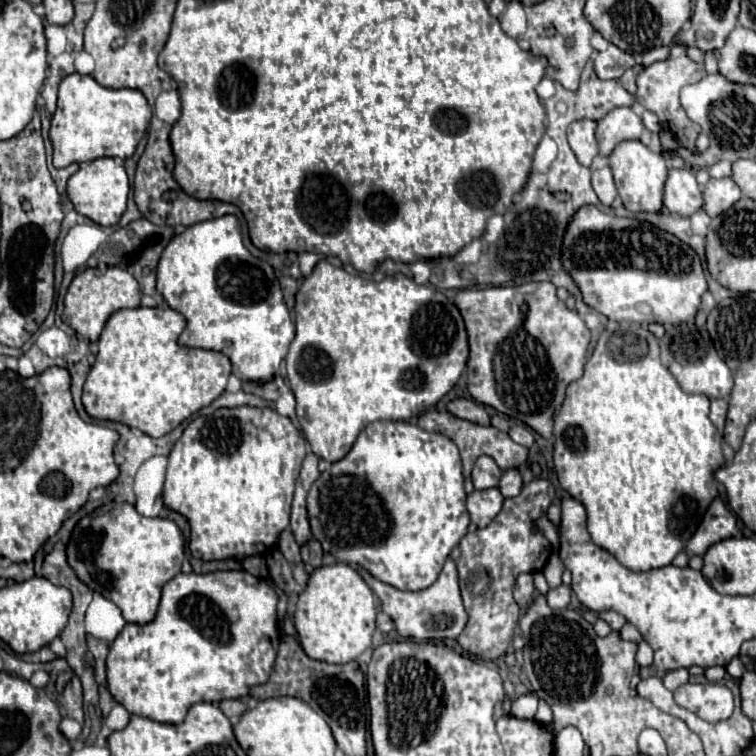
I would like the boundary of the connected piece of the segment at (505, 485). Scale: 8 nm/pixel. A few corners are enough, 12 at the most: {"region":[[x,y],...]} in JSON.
{"region":[[517,469],[503,471],[503,497],[519,495],[523,481]]}

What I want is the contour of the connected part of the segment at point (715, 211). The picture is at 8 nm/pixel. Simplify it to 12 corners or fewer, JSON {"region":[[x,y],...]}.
{"region":[[731,177],[709,179],[703,209],[717,217],[741,199]]}

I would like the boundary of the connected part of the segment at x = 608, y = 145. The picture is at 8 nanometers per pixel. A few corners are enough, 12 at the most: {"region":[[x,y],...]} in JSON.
{"region":[[617,107],[597,121],[599,155],[645,131],[631,107]]}

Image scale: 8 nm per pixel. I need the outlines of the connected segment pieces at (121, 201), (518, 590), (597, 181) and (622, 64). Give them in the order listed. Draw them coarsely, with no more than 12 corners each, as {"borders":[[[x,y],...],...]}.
{"borders":[[[120,159],[83,163],[67,183],[75,211],[103,227],[127,207]],[[533,575],[517,577],[513,597],[521,609],[533,601]],[[607,165],[593,171],[593,189],[603,205],[617,197]],[[615,45],[595,57],[599,79],[619,79],[635,65]]]}

